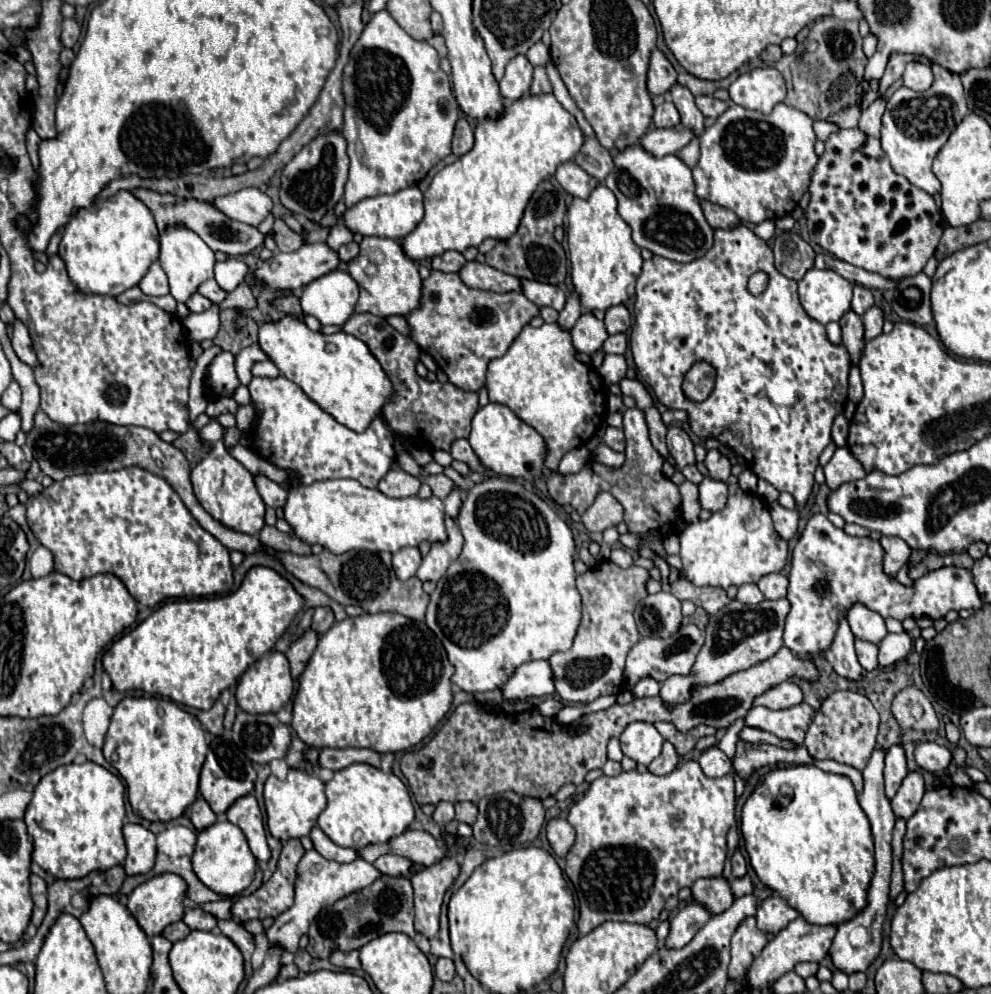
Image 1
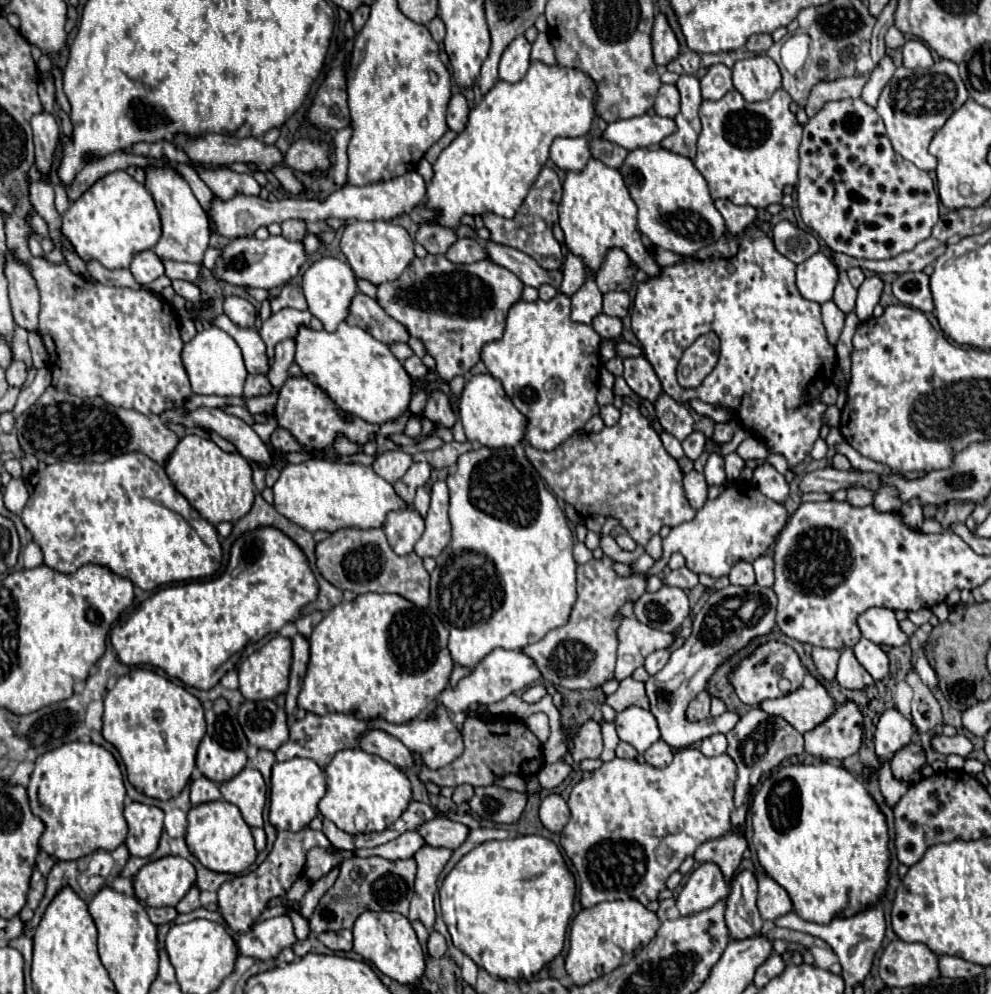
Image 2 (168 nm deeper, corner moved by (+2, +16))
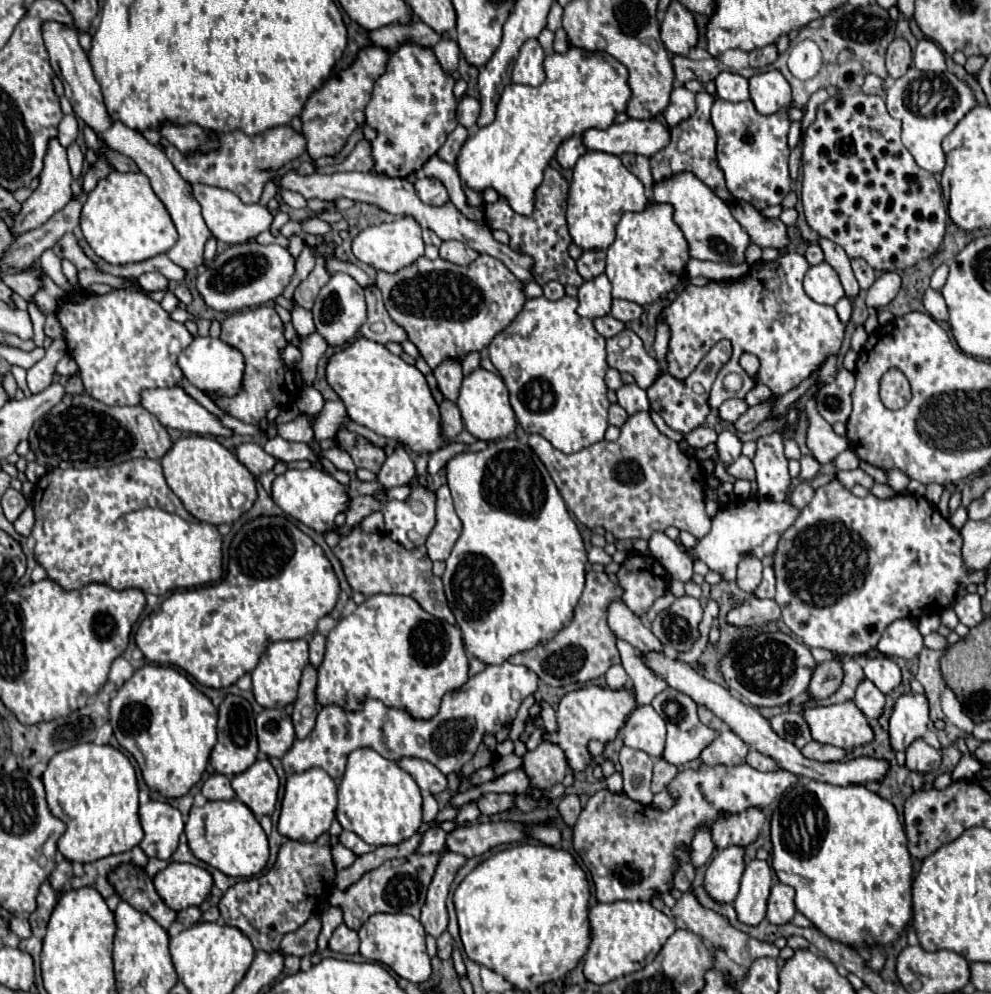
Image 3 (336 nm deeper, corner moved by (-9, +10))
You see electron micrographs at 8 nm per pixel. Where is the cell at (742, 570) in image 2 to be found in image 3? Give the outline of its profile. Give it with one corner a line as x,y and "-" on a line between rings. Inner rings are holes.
752,556
742,560
740,566
738,566
738,580
736,580
736,584
744,592
754,594
754,590
758,588
760,582
762,582
762,562
752,558

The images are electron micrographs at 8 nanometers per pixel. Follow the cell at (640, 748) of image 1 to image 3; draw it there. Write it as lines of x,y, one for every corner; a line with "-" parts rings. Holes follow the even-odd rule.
638,706
622,730
624,746
642,750
648,756
662,756
666,724
652,706

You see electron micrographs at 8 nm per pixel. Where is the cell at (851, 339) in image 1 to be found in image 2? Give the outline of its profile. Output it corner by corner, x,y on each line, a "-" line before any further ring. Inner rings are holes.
839,270
839,280
837,280
837,286
835,286
833,302
839,306
841,312
849,314
849,312
855,310
855,298
857,298
857,290
851,286
847,272

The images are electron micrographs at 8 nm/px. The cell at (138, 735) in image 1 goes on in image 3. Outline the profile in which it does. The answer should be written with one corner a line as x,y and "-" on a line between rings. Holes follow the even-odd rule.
142,666
110,702
114,736
138,762
144,782
164,798
180,798
202,778
216,744
218,710
174,668

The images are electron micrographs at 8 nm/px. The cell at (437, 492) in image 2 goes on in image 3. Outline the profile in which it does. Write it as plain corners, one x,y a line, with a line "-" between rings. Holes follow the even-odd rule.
448,486
436,490
436,526
426,540
430,560
446,560
456,540
460,538
462,522
454,510
454,502

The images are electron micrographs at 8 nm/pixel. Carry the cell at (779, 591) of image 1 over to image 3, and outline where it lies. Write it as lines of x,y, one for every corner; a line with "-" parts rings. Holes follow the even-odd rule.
768,566
764,568
764,578
758,586
758,590
754,592
758,598
774,598
776,594
776,578
774,578
774,570

